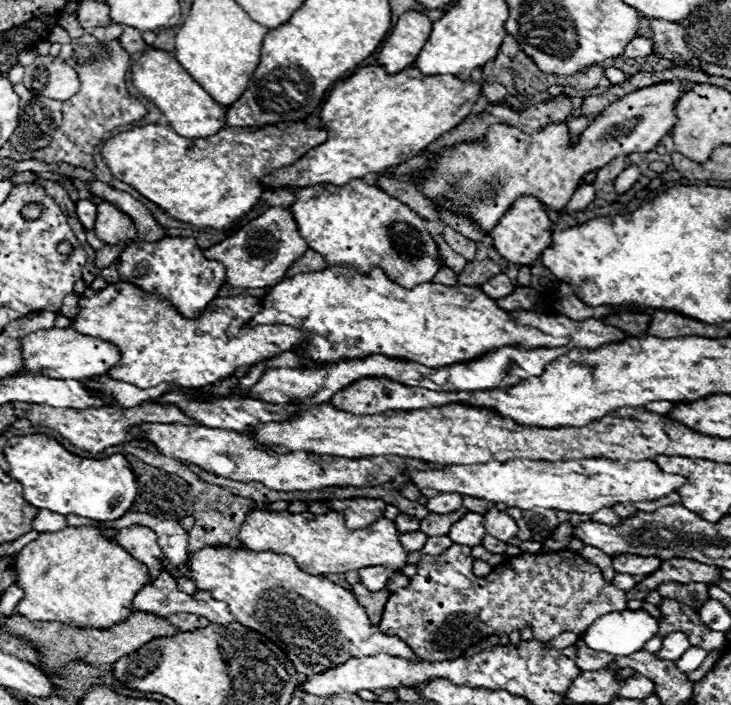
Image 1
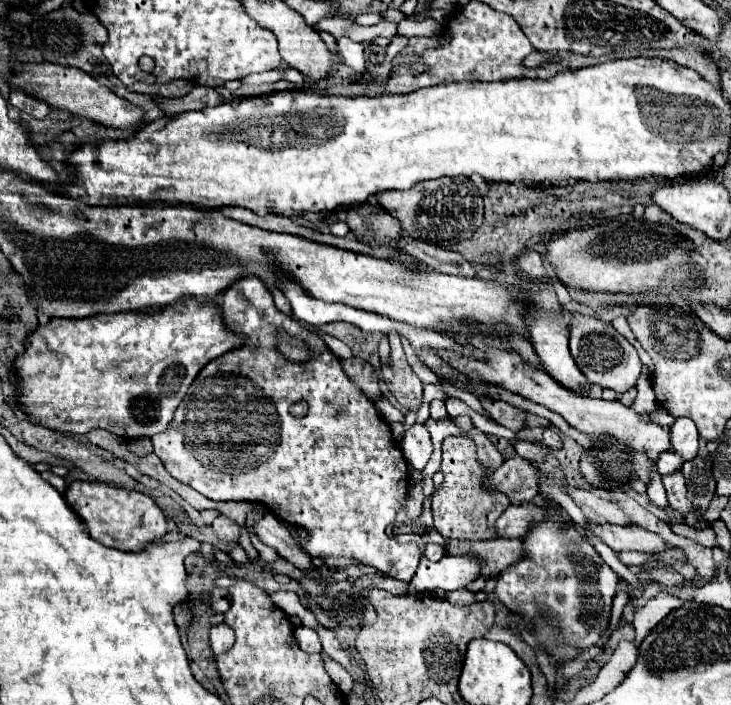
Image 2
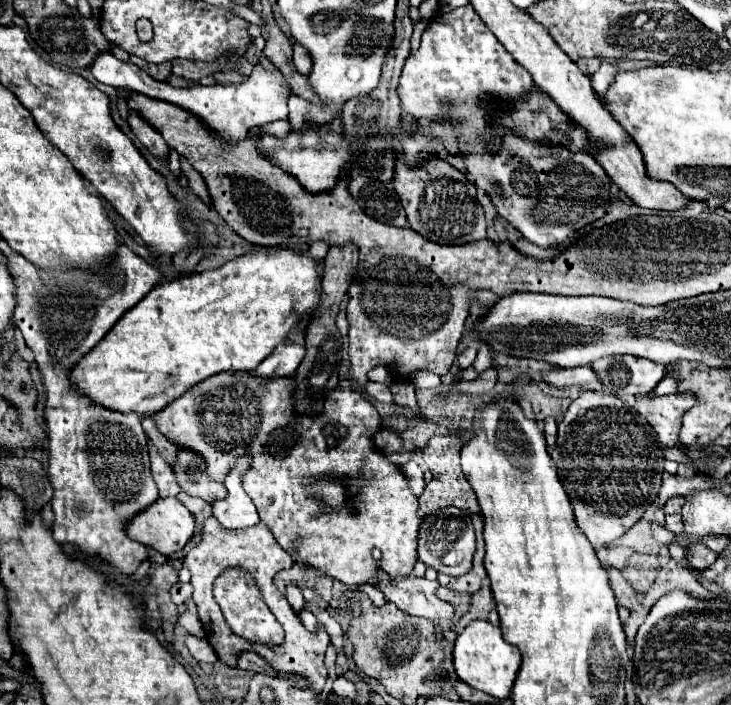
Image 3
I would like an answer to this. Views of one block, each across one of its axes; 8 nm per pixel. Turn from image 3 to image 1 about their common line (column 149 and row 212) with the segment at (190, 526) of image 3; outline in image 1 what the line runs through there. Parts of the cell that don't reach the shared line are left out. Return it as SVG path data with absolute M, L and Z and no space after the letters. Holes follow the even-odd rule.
M520 196L518 202L512 204L512 208L500 218L500 222L494 226L494 230L490 232L492 242L496 252L506 258L512 264L518 266L530 266L532 262L536 262L542 254L542 250L552 246L552 222L548 218L546 208L536 202L536 198L532 196Z

